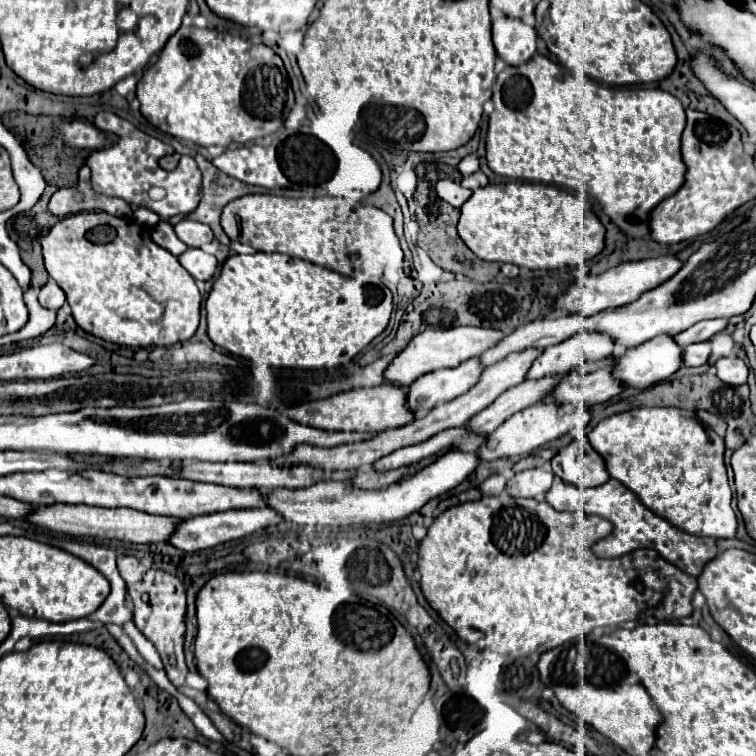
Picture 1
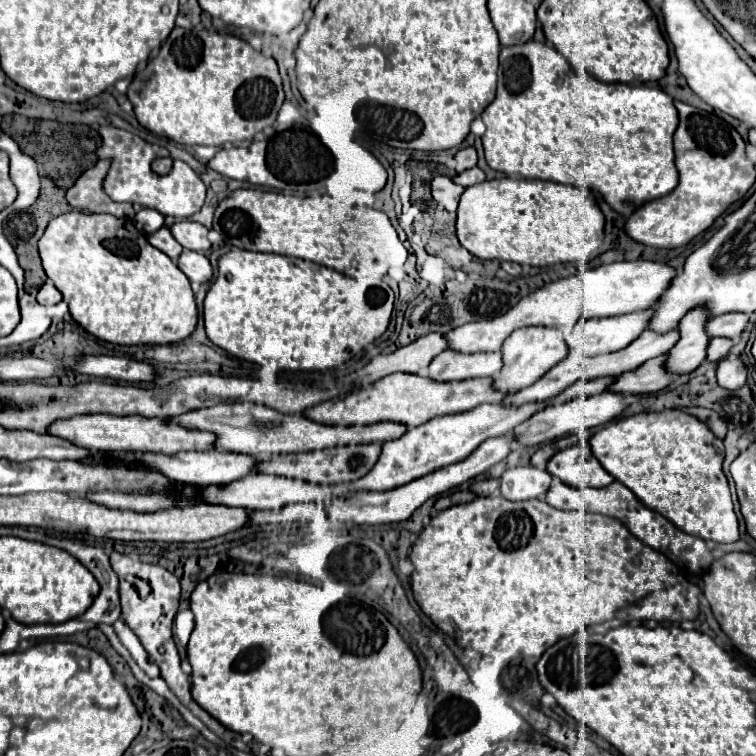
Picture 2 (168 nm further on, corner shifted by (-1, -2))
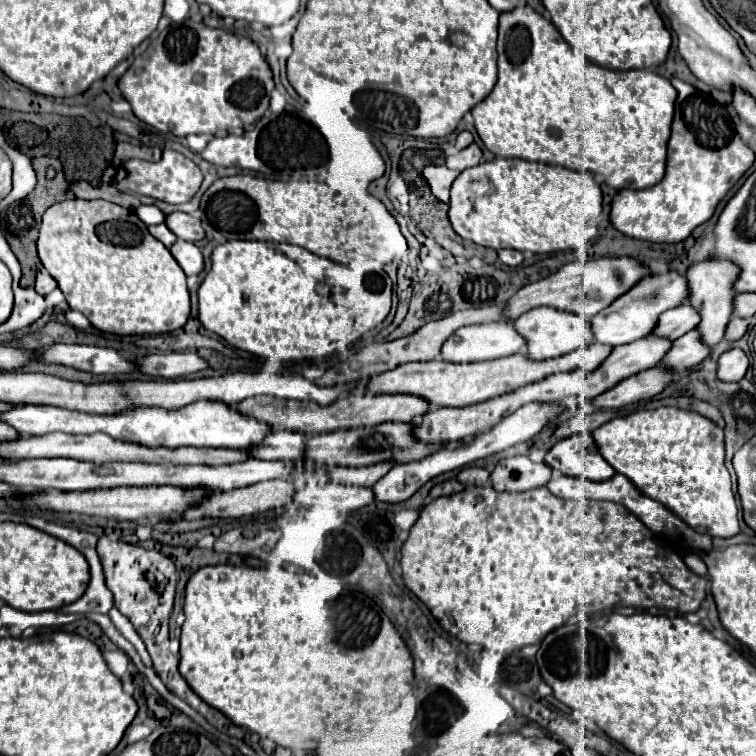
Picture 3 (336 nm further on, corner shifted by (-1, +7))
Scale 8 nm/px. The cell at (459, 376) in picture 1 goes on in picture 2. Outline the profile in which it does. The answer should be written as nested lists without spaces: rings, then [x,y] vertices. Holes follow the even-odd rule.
[[[456,350],[440,352],[428,366],[428,376],[434,380],[466,380],[476,376],[496,376],[502,370],[502,352],[464,354]]]

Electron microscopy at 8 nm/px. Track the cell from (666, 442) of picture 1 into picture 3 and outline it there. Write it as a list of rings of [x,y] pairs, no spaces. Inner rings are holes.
[[[660,407],[614,417],[594,433],[600,455],[646,497],[662,503],[698,533],[732,537],[740,531],[738,507],[724,465],[724,431],[700,413]]]

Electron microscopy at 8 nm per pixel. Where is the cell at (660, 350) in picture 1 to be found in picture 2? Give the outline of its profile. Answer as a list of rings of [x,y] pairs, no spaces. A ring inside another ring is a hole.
[[[696,306],[680,320],[680,340],[676,348],[668,352],[668,368],[672,368],[674,374],[692,372],[704,362],[710,342],[710,336],[706,332],[706,324],[710,320],[708,314],[708,308]]]

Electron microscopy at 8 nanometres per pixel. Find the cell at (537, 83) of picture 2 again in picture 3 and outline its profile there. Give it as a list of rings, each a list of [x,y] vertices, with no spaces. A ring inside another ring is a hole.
[[[530,5],[500,15],[497,38],[497,82],[492,93],[472,109],[476,131],[496,157],[518,157],[586,173],[600,173],[616,191],[648,189],[666,173],[666,151],[674,115],[676,89],[668,79],[646,71],[612,71],[578,55],[556,27]]]

